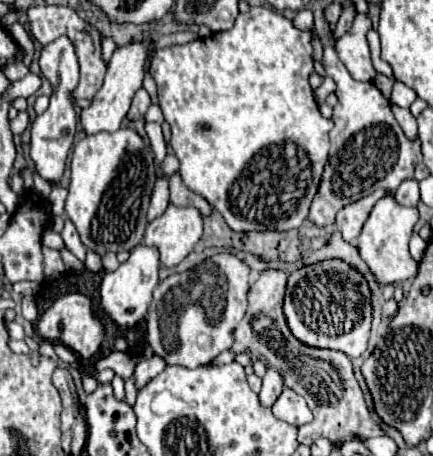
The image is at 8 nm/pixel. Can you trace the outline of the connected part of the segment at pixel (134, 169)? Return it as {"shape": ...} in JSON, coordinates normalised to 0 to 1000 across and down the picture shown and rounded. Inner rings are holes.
{"shape":[[[305,283],[199,296],[166,331],[162,371],[166,397],[148,463],[199,546],[240,564],[245,555],[305,550],[323,537],[342,493],[337,458],[360,397],[346,318]]]}

